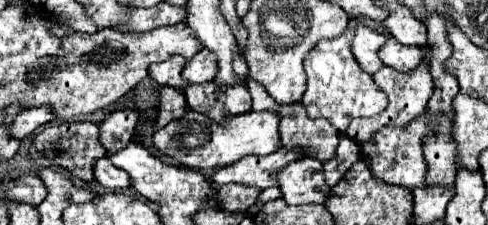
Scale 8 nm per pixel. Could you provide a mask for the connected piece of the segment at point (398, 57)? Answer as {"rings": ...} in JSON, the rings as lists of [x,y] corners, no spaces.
{"rings":[[[388,36],[386,44],[378,50],[378,58],[386,66],[394,66],[396,70],[408,72],[408,70],[412,70],[412,66],[416,66],[416,62],[422,58],[422,54],[420,54],[418,46],[404,46],[396,38]]]}

